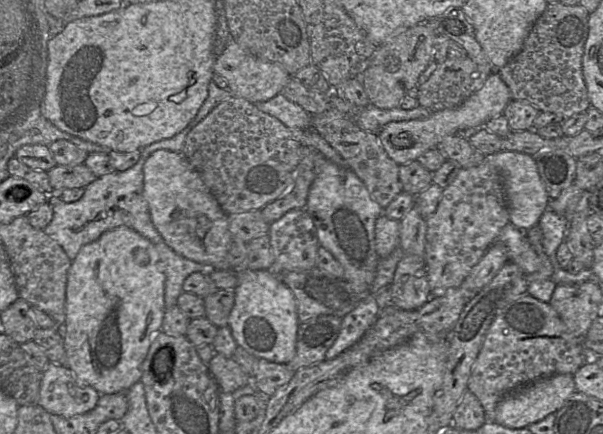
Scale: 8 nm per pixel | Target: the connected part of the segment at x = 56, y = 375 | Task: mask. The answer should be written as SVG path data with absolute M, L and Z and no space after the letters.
M49 362L41 372L37 405L50 415L72 417L92 410L99 400L99 393L91 386L76 385L72 371Z

